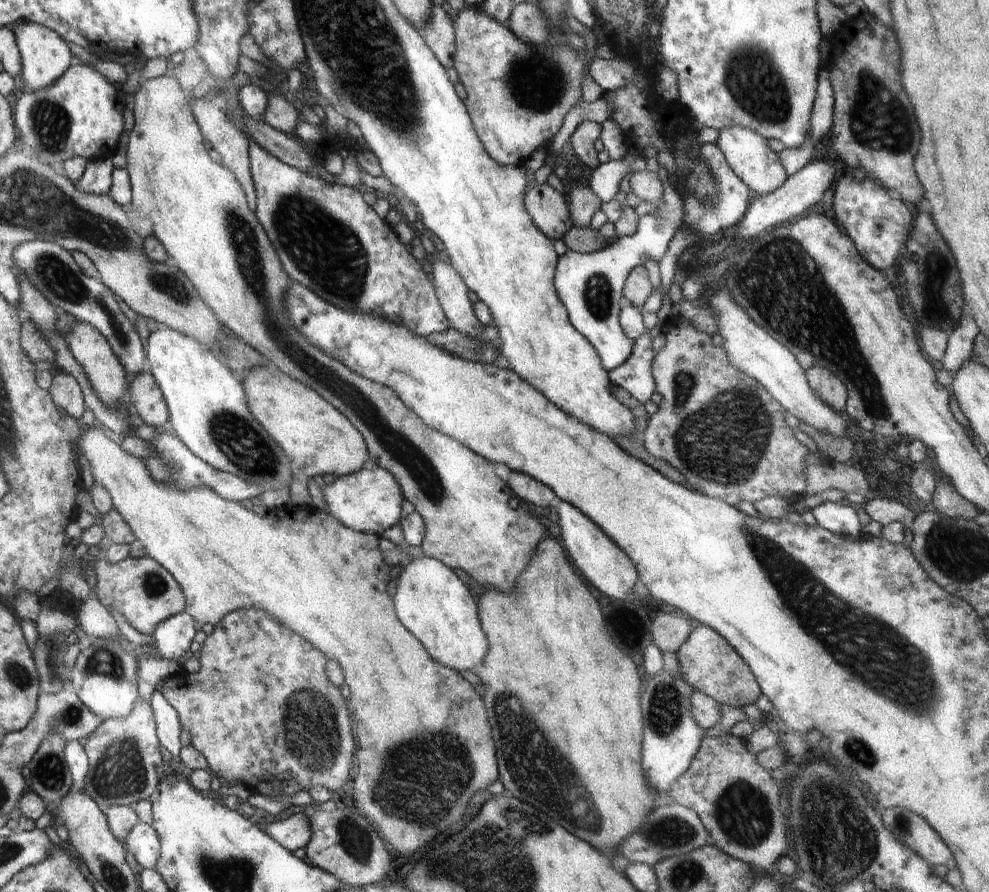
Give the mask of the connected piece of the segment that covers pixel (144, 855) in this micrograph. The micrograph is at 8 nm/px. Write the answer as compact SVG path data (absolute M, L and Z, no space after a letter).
M139 822L130 829L122 844L127 854L134 855L136 862L142 868L154 869L157 866L161 856L161 842L153 825Z

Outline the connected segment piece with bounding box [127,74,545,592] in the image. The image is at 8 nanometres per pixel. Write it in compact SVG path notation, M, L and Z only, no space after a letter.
M169 74L141 82L136 90L135 124L127 147L132 204L138 208L136 212L152 220L154 234L174 258L176 266L191 279L200 298L217 316L222 328L246 340L276 370L313 388L362 435L368 457L374 459L376 466L395 477L403 496L412 502L415 511L423 518L426 532L419 554L435 558L451 569L462 568L485 587L486 582L494 582L500 590L508 592L524 570L530 550L545 536L542 524L530 516L528 509L514 510L506 506L506 500L510 500L510 488L496 476L488 460L480 458L470 448L460 446L458 440L452 440L447 434L425 425L410 408L402 404L392 388L376 384L341 363L340 359L324 354L291 323L287 313L287 292L292 280L282 268L272 241L251 211L235 173L210 160L208 150L204 148L204 136L198 132L199 124L190 112L186 97L179 80Z

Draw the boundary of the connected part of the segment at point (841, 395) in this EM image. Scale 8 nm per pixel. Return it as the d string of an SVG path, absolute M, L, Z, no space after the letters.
M813 366L805 371L805 375L813 394L834 412L844 414L848 400L848 391L844 383L824 367Z

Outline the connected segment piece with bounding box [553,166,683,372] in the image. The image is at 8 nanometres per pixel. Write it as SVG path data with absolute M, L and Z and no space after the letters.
M659 167L658 179L663 184L663 198L664 206L657 209L656 215L645 215L639 218L636 234L632 236L618 237L618 239L611 245L608 245L602 250L593 253L581 253L573 250L567 251L565 254L557 258L557 265L555 270L554 284L569 316L572 326L580 332L585 339L598 352L603 367L610 372L613 368L619 367L632 352L633 342L624 334L619 323L619 314L621 312L620 300L623 296L623 288L633 268L646 262L646 257L652 258L654 262L658 262L666 250L668 244L675 234L675 230L683 223L683 200L678 194L672 180L668 178L668 174L664 167Z

